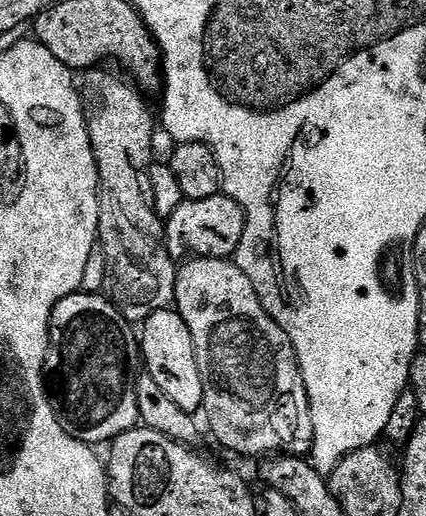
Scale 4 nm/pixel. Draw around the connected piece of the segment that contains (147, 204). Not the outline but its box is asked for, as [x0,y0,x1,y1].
[79,69,178,325]

